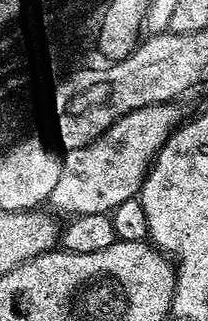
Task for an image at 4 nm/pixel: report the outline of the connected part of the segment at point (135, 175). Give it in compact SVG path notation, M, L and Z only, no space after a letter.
M172 101L135 109L119 117L119 121L95 137L95 141L65 151L61 155L59 185L51 189L48 206L54 212L62 211L65 217L72 217L87 213L109 213L114 207L123 205L123 201L134 198L140 192L145 175L153 166L153 160L161 152L161 146L183 122L177 106Z

